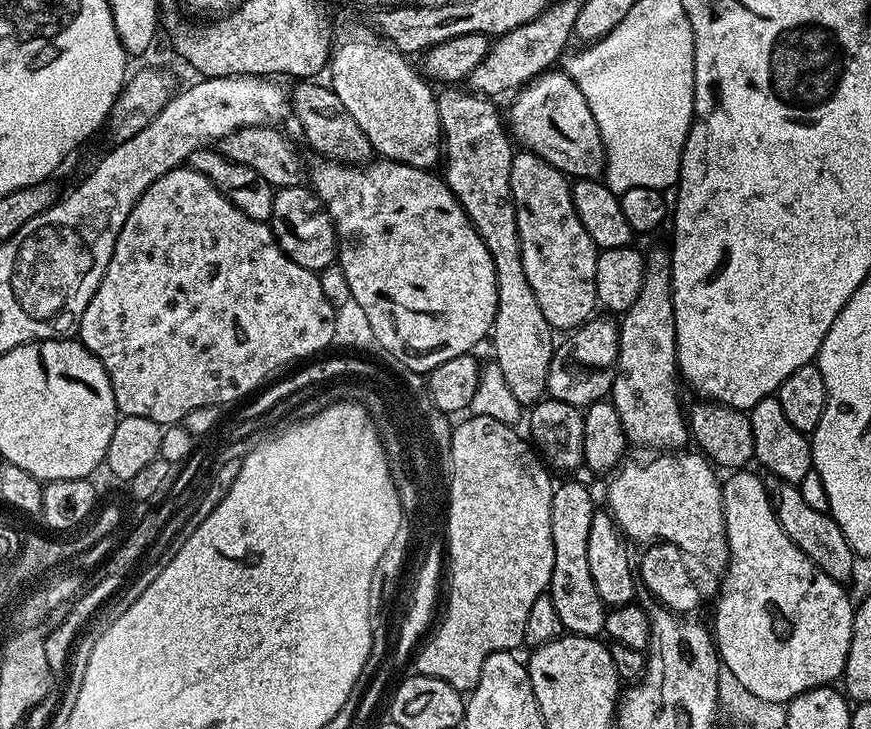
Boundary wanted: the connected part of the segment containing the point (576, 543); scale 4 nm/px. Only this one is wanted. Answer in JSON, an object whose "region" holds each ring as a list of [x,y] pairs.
{"region":[[[565,479],[565,484],[557,483],[552,490],[550,502],[550,534],[554,534],[554,574],[548,583],[547,595],[551,596],[558,609],[558,618],[562,618],[565,633],[574,636],[599,637],[604,631],[604,613],[606,606],[598,598],[594,586],[594,577],[590,574],[590,565],[586,550],[589,547],[590,522],[598,511],[592,505],[593,489],[579,485],[574,479]]]}

